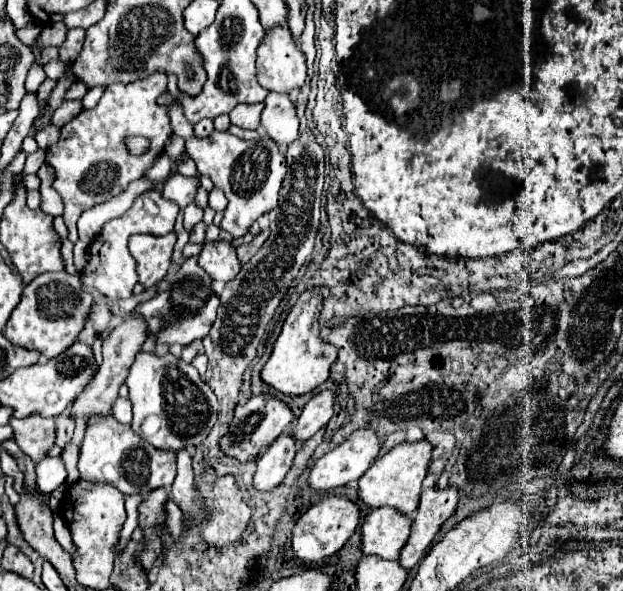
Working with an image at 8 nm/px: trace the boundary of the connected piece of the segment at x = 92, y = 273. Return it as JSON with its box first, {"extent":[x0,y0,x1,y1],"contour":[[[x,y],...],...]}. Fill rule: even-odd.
{"extent":[82,191,178,299],"contour":[[[148,191],[144,195],[140,195],[134,205],[120,217],[108,221],[98,239],[90,245],[88,249],[88,263],[82,271],[82,285],[106,295],[108,299],[126,299],[132,295],[132,287],[138,283],[138,275],[136,275],[136,261],[128,251],[128,237],[134,233],[150,233],[150,235],[166,235],[170,231],[174,231],[174,221],[178,215],[178,205],[172,201],[166,201],[160,191]],[[148,197],[154,201],[154,205],[158,207],[156,215],[146,213],[142,199]]]}

